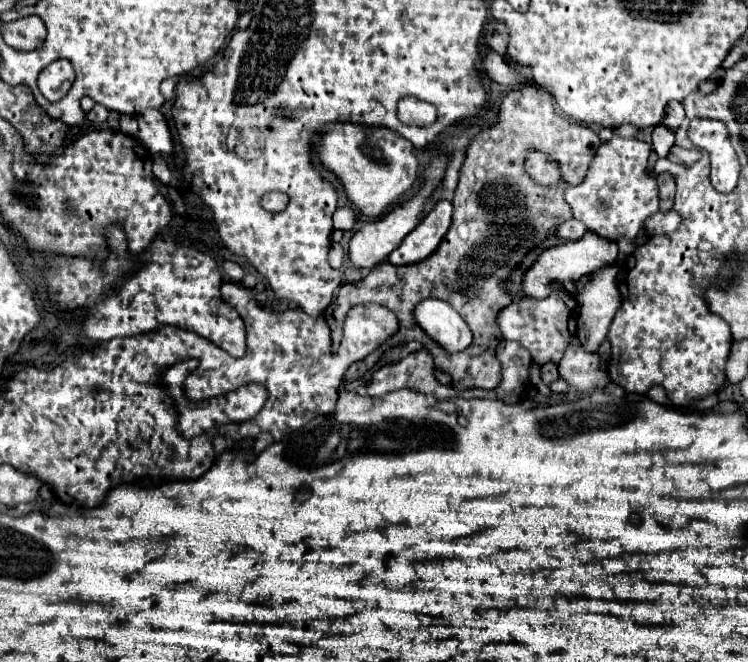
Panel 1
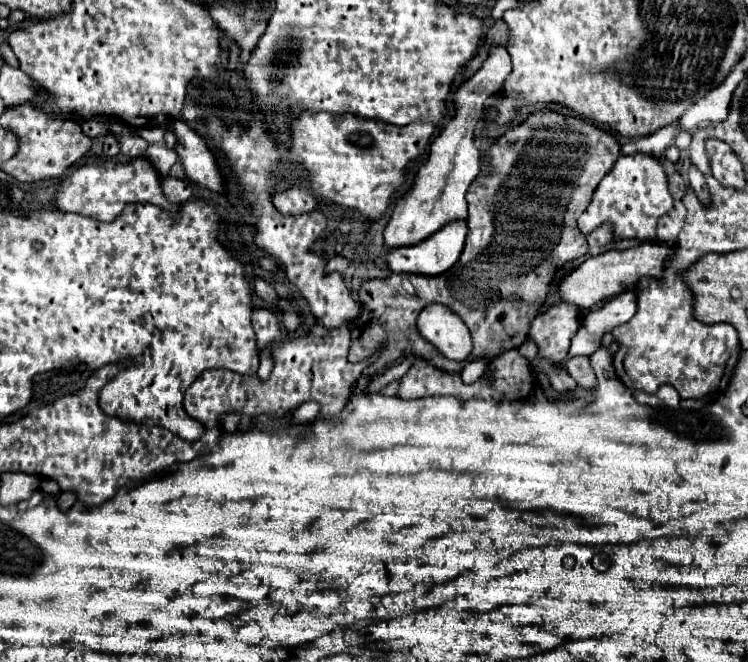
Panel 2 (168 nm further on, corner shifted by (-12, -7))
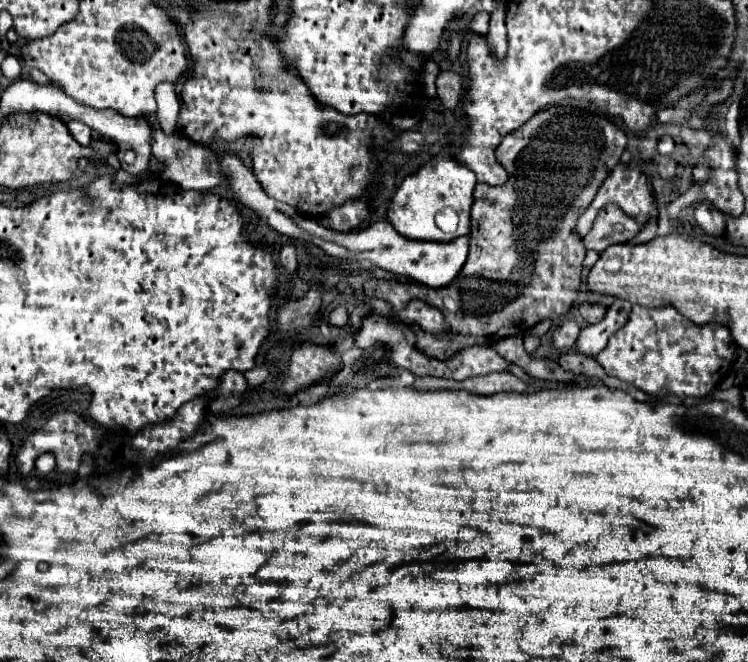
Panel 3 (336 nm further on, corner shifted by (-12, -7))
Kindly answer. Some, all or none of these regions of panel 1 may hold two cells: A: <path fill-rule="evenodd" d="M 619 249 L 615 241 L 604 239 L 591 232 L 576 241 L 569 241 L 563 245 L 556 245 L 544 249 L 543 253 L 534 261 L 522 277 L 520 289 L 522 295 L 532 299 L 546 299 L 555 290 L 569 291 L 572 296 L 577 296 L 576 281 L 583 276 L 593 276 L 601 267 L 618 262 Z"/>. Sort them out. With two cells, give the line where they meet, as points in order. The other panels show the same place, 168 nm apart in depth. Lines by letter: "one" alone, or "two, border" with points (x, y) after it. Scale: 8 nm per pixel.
A: one

